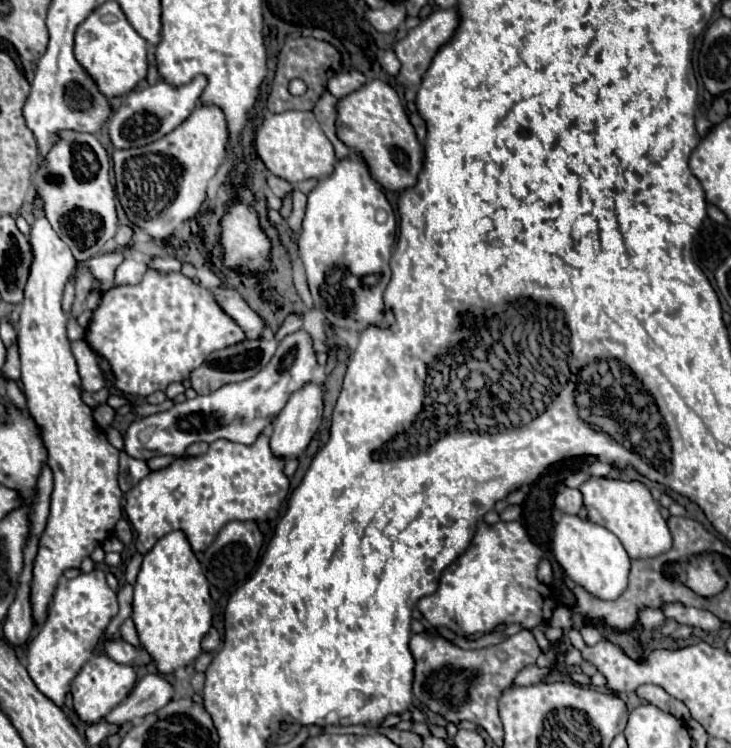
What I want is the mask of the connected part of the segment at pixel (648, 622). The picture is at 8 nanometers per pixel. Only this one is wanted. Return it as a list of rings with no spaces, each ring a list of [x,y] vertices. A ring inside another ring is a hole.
[[[642,608],[638,612],[638,620],[644,628],[660,628],[666,618],[658,608]]]

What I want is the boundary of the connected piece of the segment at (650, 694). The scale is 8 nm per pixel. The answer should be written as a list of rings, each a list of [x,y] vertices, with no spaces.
[[[642,684],[642,686],[638,686],[636,688],[636,696],[646,700],[646,702],[650,702],[650,704],[654,704],[654,706],[658,706],[658,708],[662,708],[662,710],[666,710],[666,712],[670,712],[672,716],[678,716],[684,722],[690,720],[688,708],[680,700],[676,700],[674,696],[670,696],[664,688],[660,688],[656,684]]]

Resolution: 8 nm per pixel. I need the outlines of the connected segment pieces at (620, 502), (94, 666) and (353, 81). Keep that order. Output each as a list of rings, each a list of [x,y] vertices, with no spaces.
[[[588,476],[588,480],[580,486],[580,492],[584,494],[584,506],[588,508],[588,518],[614,532],[620,538],[630,558],[646,558],[646,556],[652,558],[672,548],[672,534],[666,526],[666,520],[660,514],[660,504],[654,500],[652,492],[644,482]]]
[[[94,654],[78,672],[78,676],[72,680],[72,698],[74,698],[74,710],[80,716],[80,720],[92,724],[100,722],[114,706],[118,706],[134,688],[136,684],[136,670],[128,664],[118,664],[106,654]]]
[[[344,70],[344,72],[338,72],[336,76],[330,78],[330,84],[328,84],[328,90],[338,96],[338,98],[344,98],[352,92],[356,92],[358,88],[362,88],[366,84],[366,76],[358,70]]]

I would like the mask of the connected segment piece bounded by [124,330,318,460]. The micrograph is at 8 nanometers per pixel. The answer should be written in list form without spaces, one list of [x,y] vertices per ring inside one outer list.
[[[298,330],[290,336],[286,336],[278,344],[278,350],[276,350],[274,358],[270,360],[270,364],[266,368],[262,368],[262,372],[258,372],[258,376],[242,380],[238,384],[226,384],[226,386],[218,388],[216,392],[212,392],[208,396],[196,396],[192,400],[184,400],[180,404],[174,404],[166,412],[158,412],[154,416],[146,416],[142,420],[132,422],[130,428],[124,434],[124,452],[132,458],[138,458],[138,460],[150,460],[150,458],[156,458],[156,456],[166,456],[166,454],[174,456],[174,458],[180,458],[180,456],[184,456],[184,450],[190,444],[194,444],[194,442],[212,444],[218,438],[226,438],[226,440],[240,442],[240,444],[252,444],[258,438],[258,434],[272,422],[272,418],[286,406],[286,400],[290,398],[290,394],[312,380],[312,372],[318,366],[316,350],[314,350],[312,342],[314,342],[314,338],[310,336],[310,332]]]

